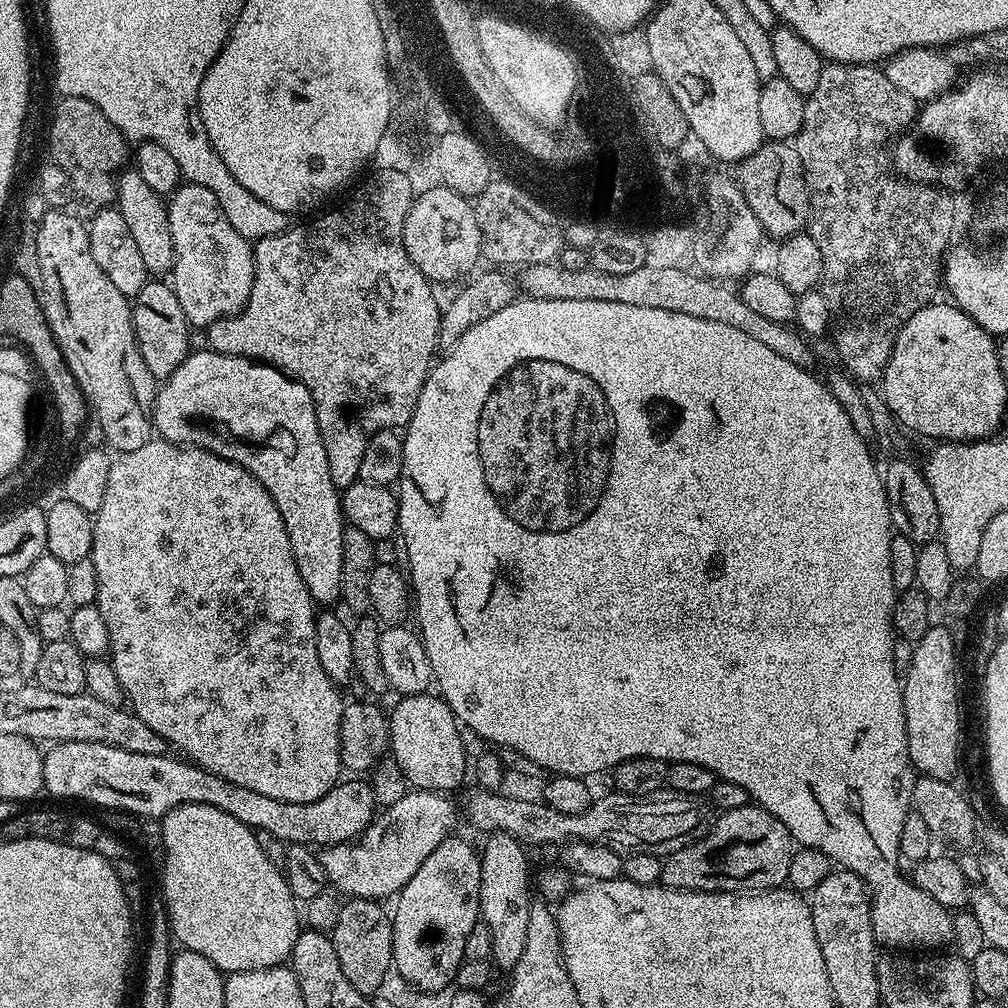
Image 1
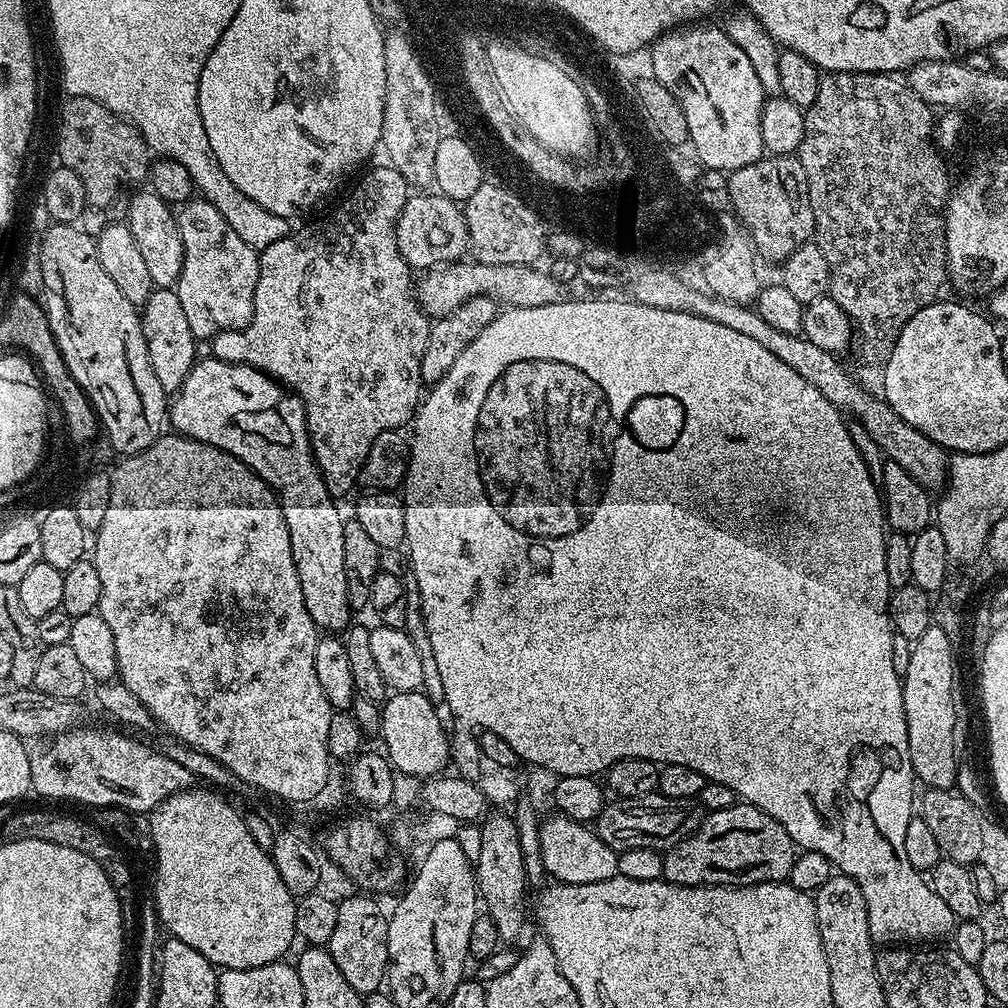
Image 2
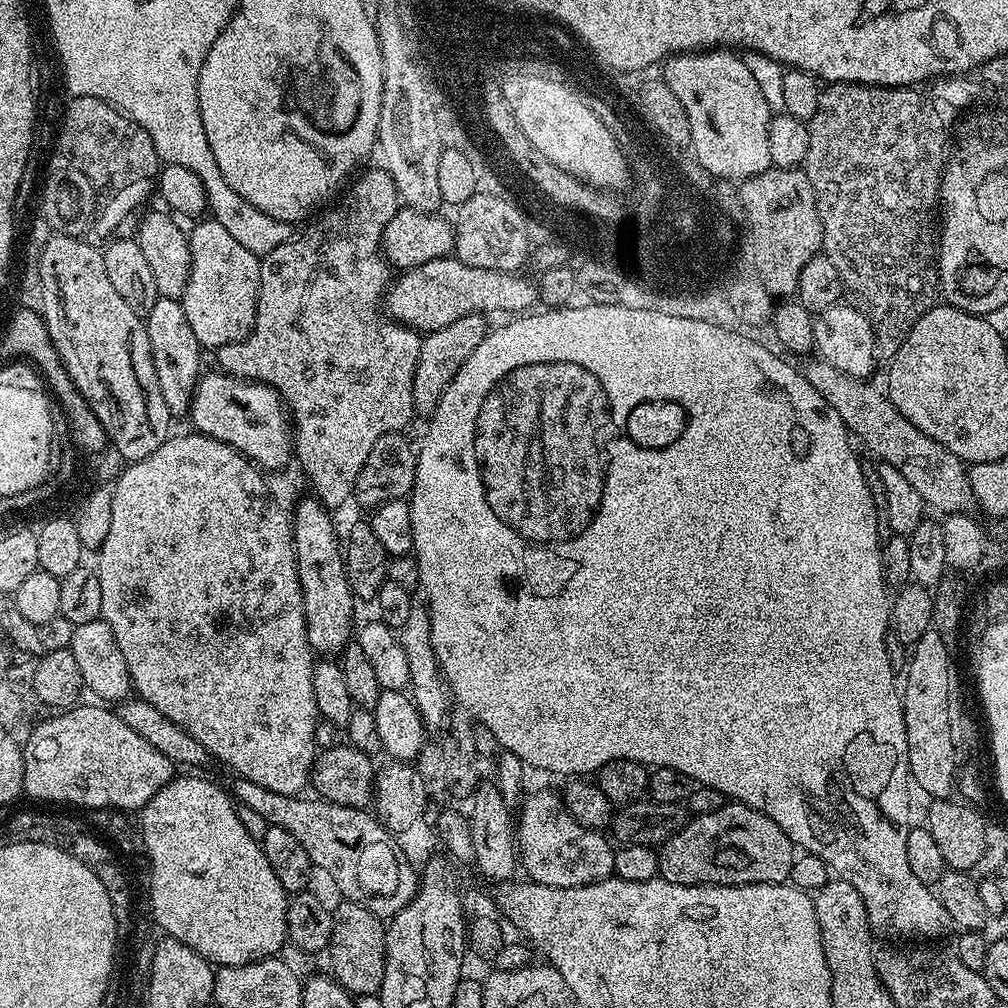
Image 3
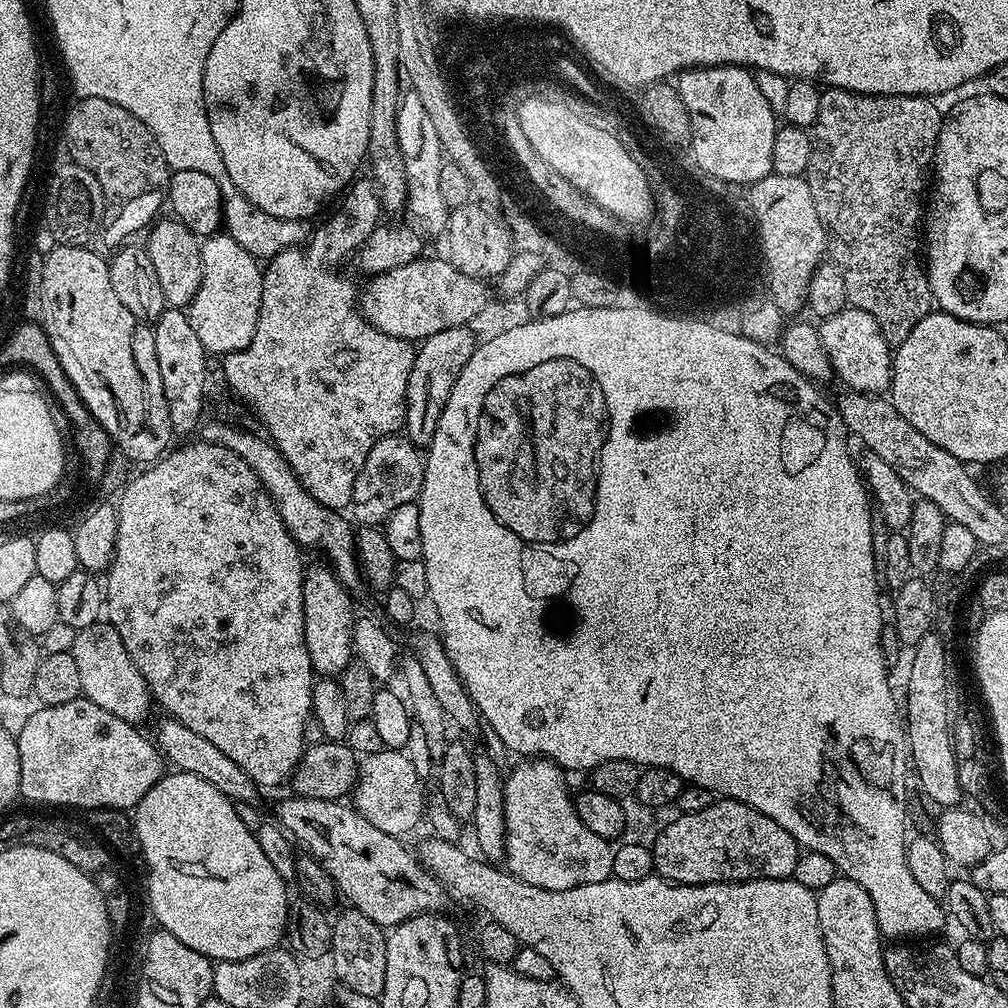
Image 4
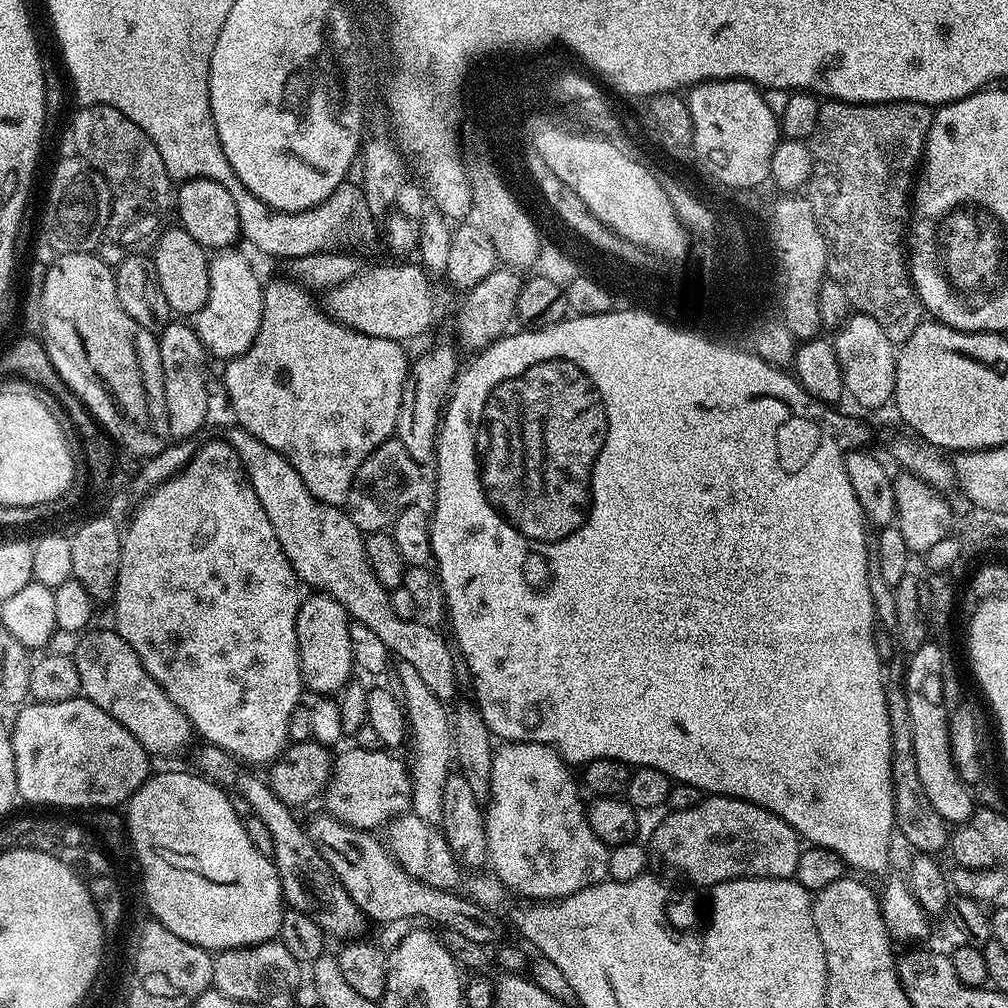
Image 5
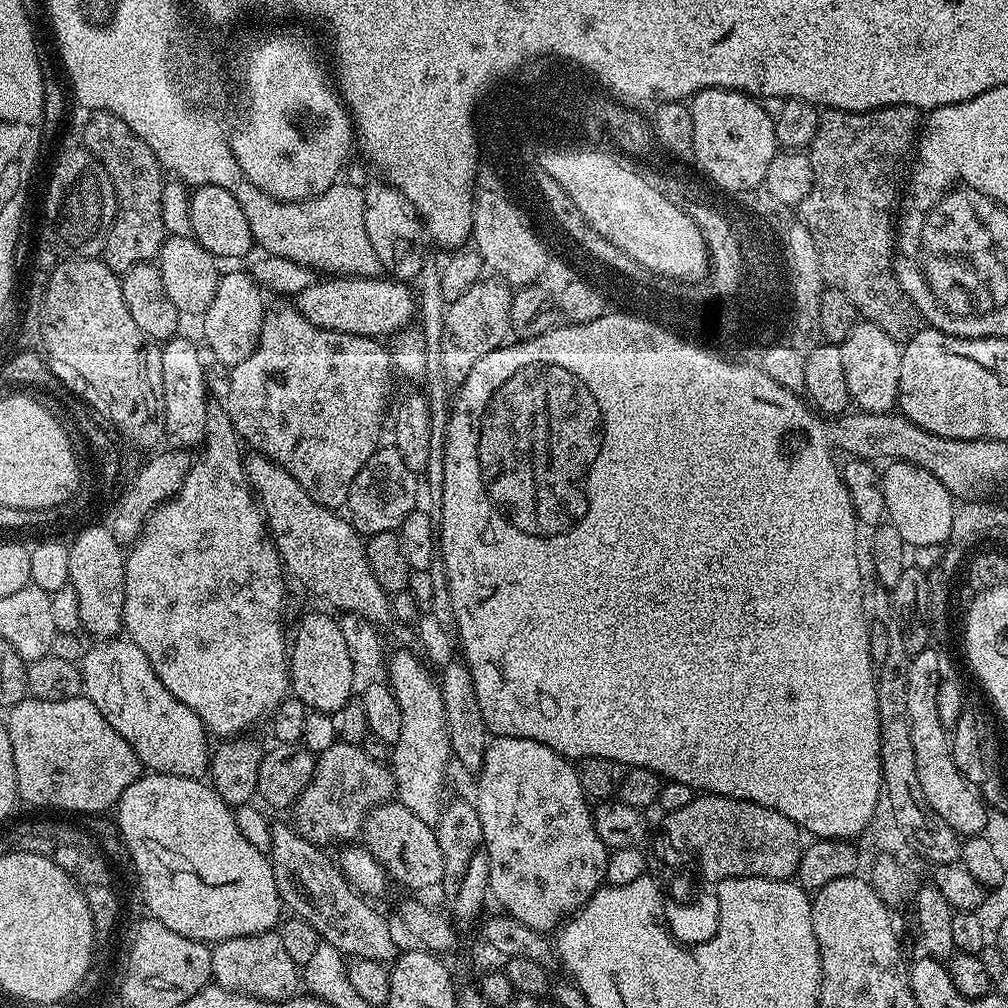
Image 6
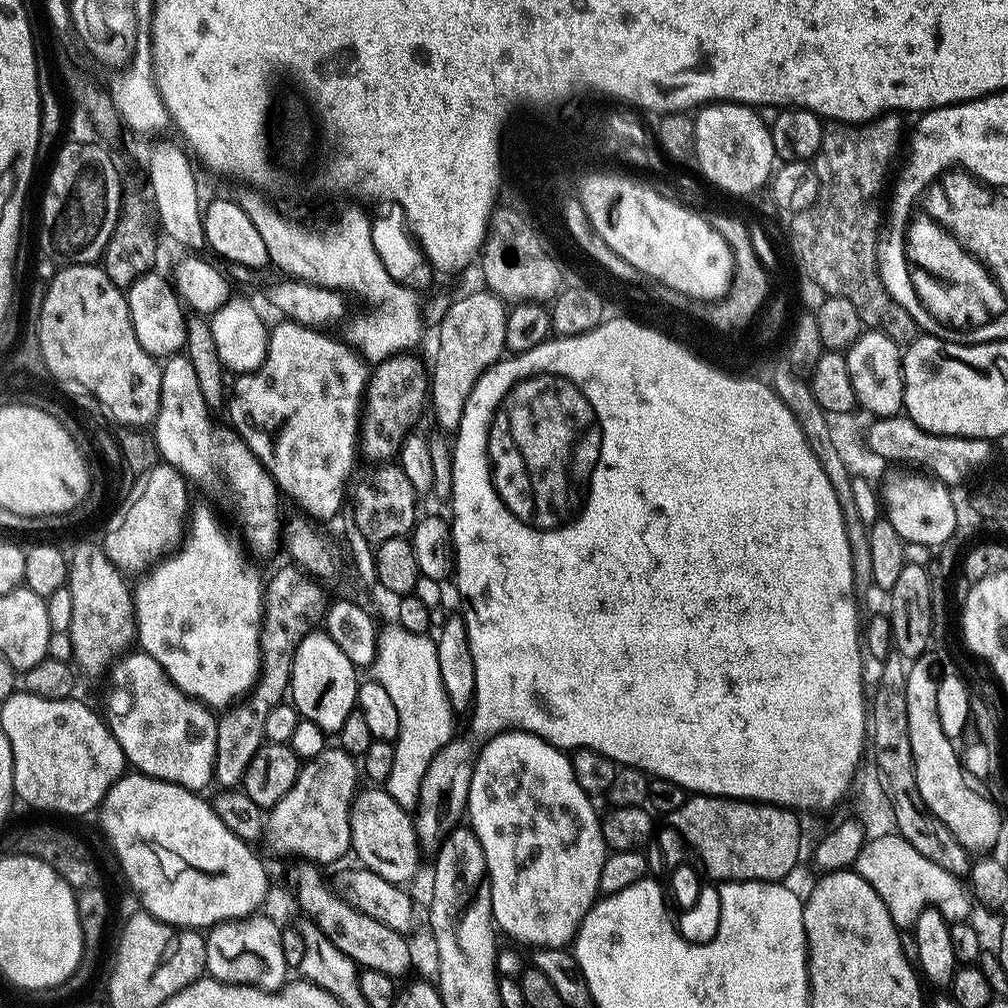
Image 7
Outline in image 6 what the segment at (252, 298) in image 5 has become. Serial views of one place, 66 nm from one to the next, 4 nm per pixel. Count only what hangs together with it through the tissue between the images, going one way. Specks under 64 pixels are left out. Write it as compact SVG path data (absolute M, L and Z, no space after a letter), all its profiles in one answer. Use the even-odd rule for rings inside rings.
M247 271L227 272L221 275L214 302L202 314L204 340L208 348L225 366L231 366L250 358L258 346L262 334L262 322L266 311L265 293Z

